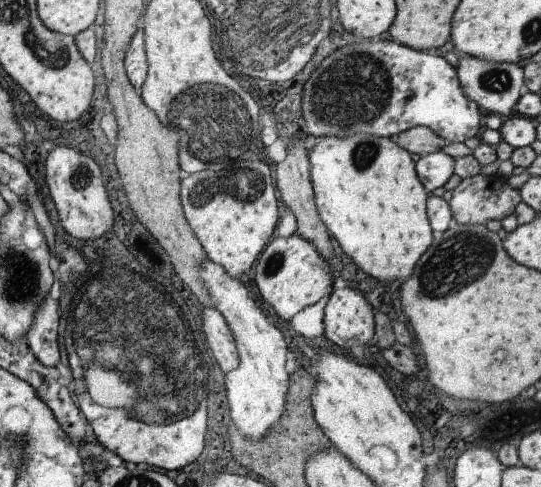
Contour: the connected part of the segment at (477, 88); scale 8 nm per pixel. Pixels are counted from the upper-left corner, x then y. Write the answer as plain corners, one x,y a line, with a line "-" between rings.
461,55
459,61
458,76
462,82
463,92
487,112
500,116
511,115
515,104
525,91
524,69
517,63
495,63
470,55

